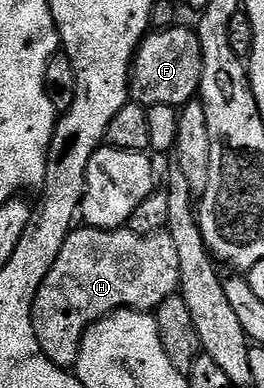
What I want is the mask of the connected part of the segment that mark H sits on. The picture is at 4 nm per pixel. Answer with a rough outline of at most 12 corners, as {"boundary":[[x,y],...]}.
{"boundary":[[163,231],[70,232],[32,307],[40,351],[67,371],[118,309],[179,292]]}

